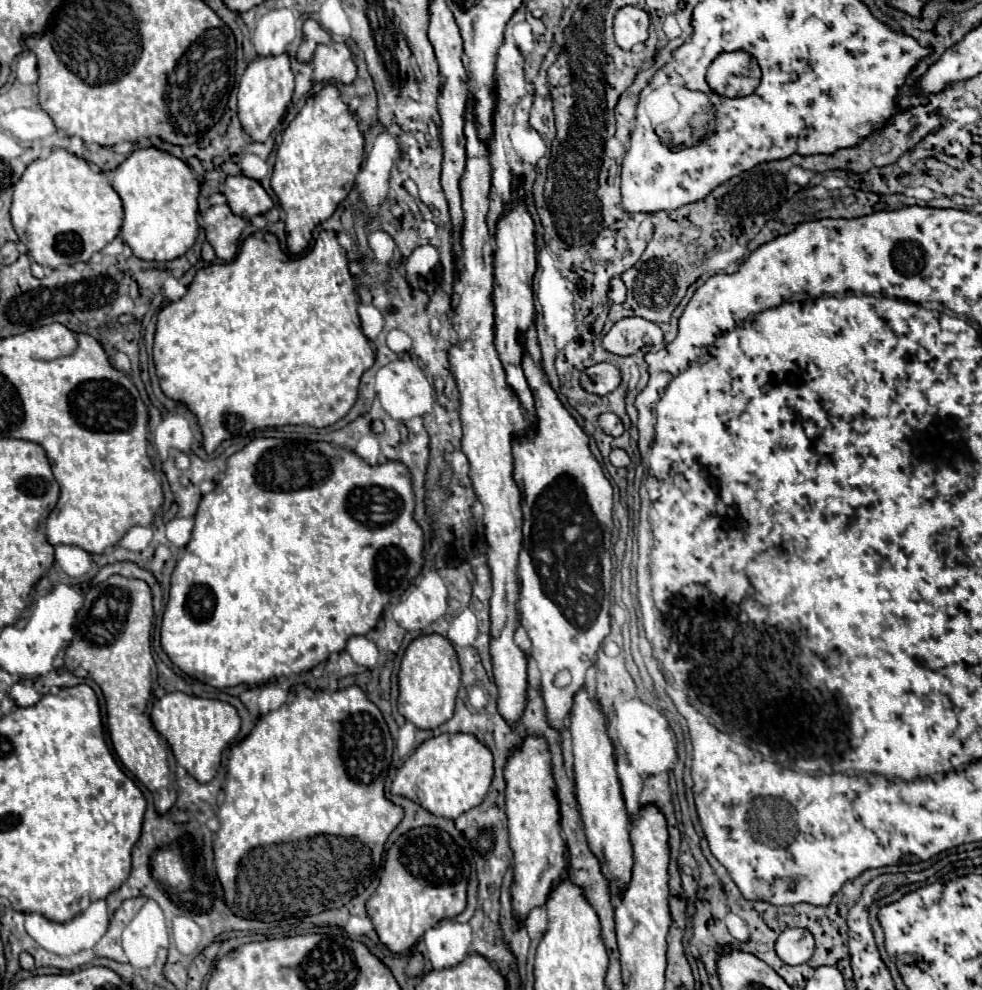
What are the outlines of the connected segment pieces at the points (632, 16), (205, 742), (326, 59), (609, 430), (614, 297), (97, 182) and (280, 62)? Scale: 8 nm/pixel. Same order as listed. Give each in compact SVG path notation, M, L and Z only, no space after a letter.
M625 6L615 16L615 42L623 50L631 50L649 38L649 16L641 8Z
M171 692L159 698L153 704L149 718L153 728L167 738L177 764L183 766L201 784L207 784L215 778L221 762L221 752L237 736L241 726L241 718L231 704L221 700L187 696L183 692Z
M321 44L315 48L313 64L313 82L329 82L339 80L343 84L351 84L357 76L357 68L353 56L345 44Z
M613 412L601 414L601 416L599 416L599 426L601 426L601 430L603 430L605 434L609 434L609 436L621 436L621 434L623 434L623 424L621 424L619 416L613 414Z
M615 276L615 278L611 280L611 288L609 288L609 294L607 294L609 300L615 302L615 304L621 304L621 302L625 302L625 292L627 292L627 290L625 290L625 284L621 282L621 278Z
M57 148L51 152L49 158L31 162L23 172L13 192L11 222L19 240L27 246L29 256L37 264L41 264L43 268L59 268L61 264L89 262L95 252L109 244L119 234L123 222L123 204L103 172L93 170L83 158Z
M269 56L269 58L255 58L239 84L237 94L237 116L243 130L249 134L253 142L265 142L273 128L281 122L287 104L293 96L293 72L289 66L289 56Z

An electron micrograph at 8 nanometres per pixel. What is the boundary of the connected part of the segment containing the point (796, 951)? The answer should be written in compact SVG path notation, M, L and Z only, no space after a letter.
M787 928L775 942L777 956L791 966L799 966L811 960L815 948L813 936L805 928Z

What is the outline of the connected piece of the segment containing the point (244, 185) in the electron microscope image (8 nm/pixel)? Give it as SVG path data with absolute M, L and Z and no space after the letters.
M243 174L227 176L221 192L227 198L227 204L233 210L233 214L237 214L245 220L265 214L273 206L273 200L263 190L263 186L257 180L251 180Z

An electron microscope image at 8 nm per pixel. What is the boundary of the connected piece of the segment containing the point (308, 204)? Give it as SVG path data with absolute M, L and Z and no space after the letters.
M325 86L319 94L311 96L283 132L271 188L287 214L285 230L287 250L291 254L303 254L307 250L313 228L325 222L353 188L363 162L363 142L355 116L349 112L335 86Z

